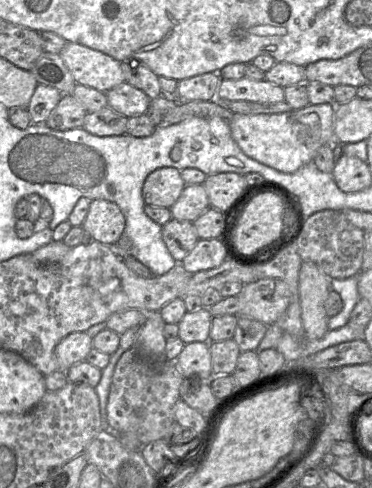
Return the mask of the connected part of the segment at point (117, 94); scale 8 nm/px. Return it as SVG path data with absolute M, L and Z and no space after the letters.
M128 82L106 92L108 107L130 118L145 114L150 106L150 98L140 89Z

